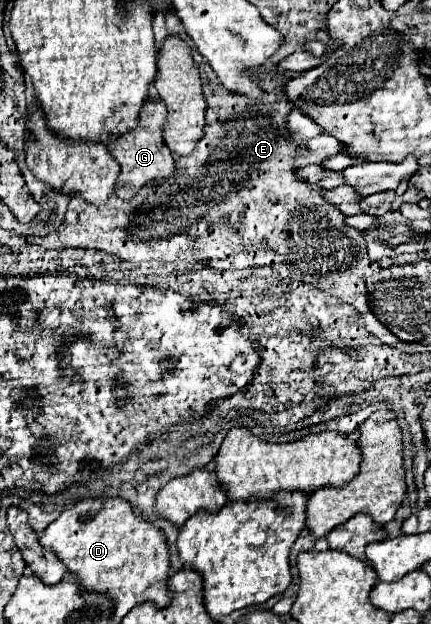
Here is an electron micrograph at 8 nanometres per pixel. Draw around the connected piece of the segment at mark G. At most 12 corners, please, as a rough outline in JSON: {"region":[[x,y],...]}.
{"region":[[149,98],[139,126],[109,152],[121,166],[115,194],[131,200],[145,184],[175,174],[159,134],[165,104]]}

